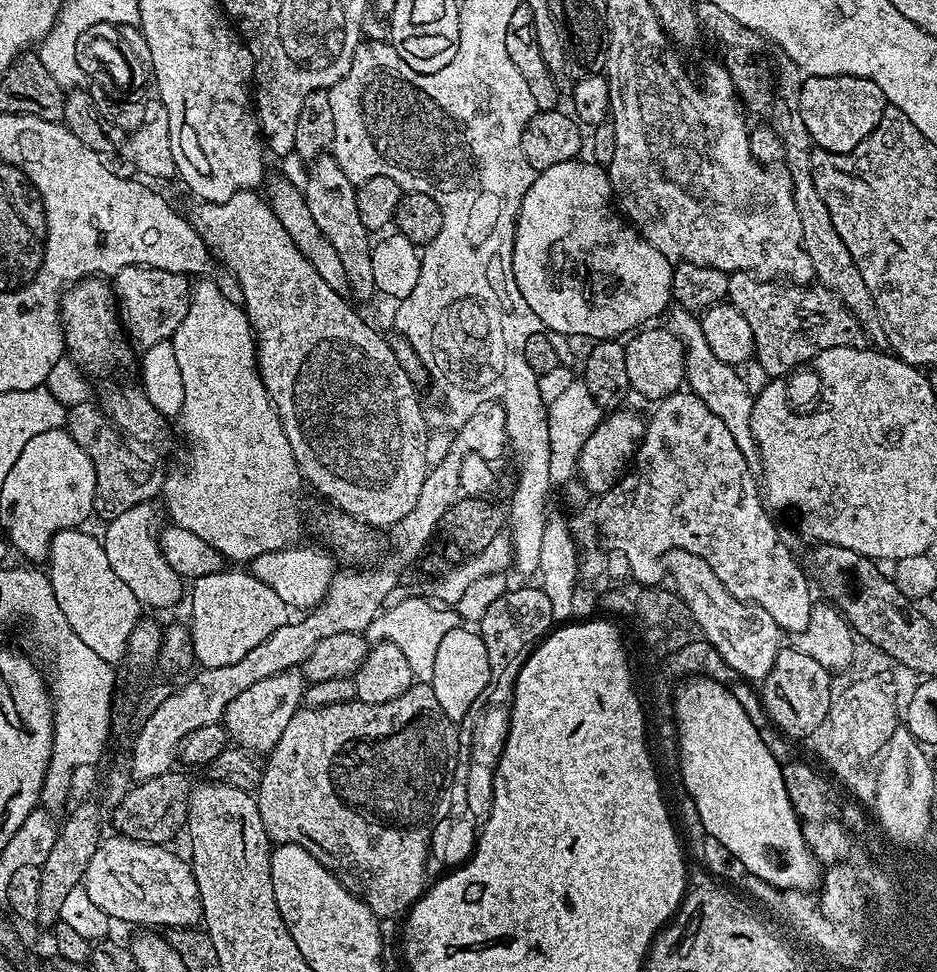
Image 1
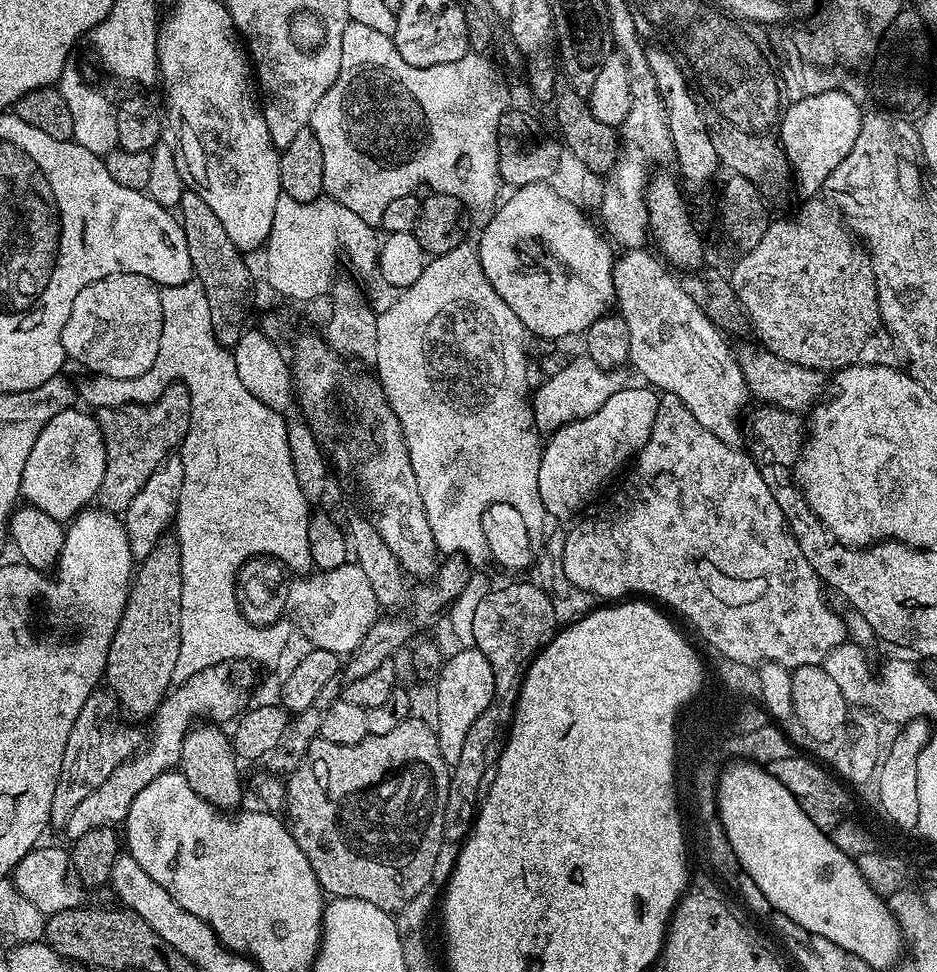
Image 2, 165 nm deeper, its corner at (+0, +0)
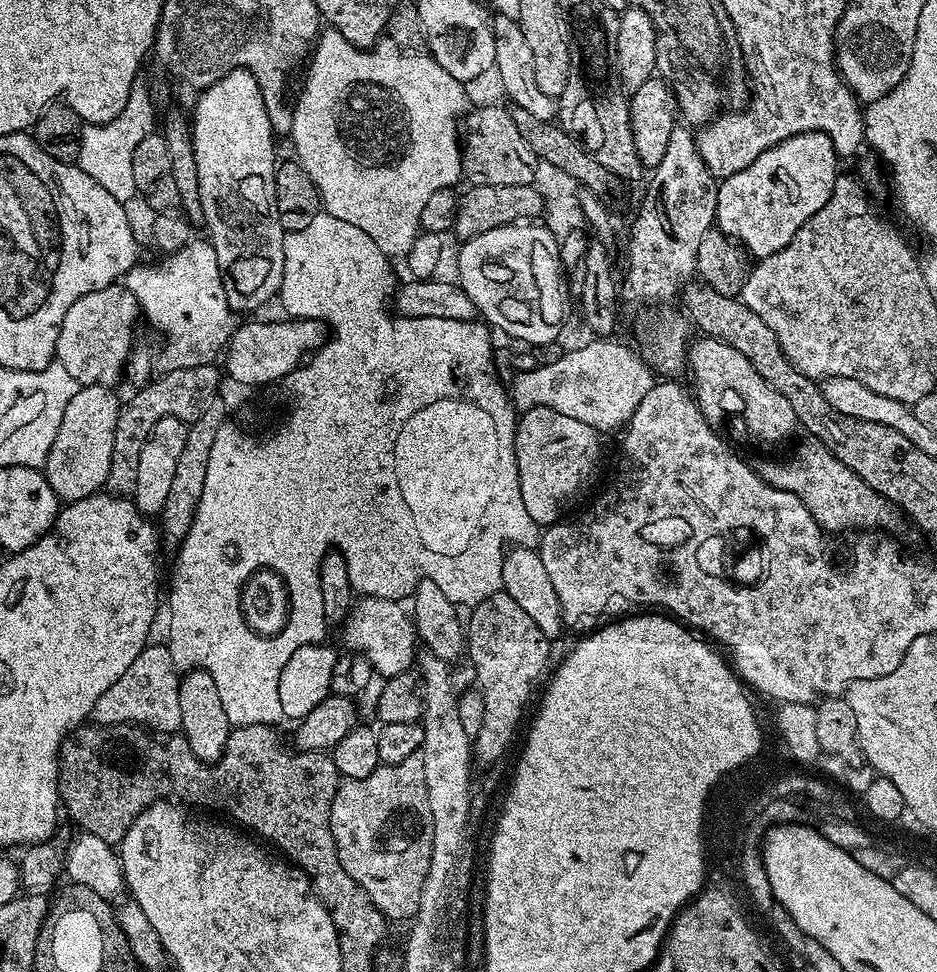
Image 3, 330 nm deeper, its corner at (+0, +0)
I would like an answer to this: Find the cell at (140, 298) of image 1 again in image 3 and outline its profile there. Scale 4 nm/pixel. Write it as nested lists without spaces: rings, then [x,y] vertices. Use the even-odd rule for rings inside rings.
[[[114,283],[102,290],[91,291],[67,310],[55,343],[55,359],[74,380],[86,385],[113,387],[123,377],[128,358],[135,345],[136,324],[140,322],[140,306],[132,291]]]

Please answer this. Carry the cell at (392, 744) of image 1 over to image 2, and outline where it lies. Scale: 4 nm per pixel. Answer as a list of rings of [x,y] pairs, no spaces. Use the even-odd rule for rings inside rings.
[[[415,718],[403,720],[389,733],[381,736],[370,734],[354,746],[338,746],[338,742],[326,742],[317,738],[306,750],[301,764],[287,777],[286,813],[288,812],[288,816],[286,815],[286,823],[292,832],[294,842],[298,842],[302,854],[306,854],[306,862],[310,862],[310,870],[314,870],[321,888],[329,897],[362,898],[362,902],[371,902],[373,906],[395,914],[402,906],[406,906],[406,902],[410,902],[410,898],[414,898],[414,894],[418,894],[425,886],[433,883],[434,862],[438,862],[438,850],[446,842],[444,815],[447,814],[448,805],[450,805],[449,779],[450,768],[443,761],[442,753],[438,748],[435,727],[424,720],[415,720]]]

